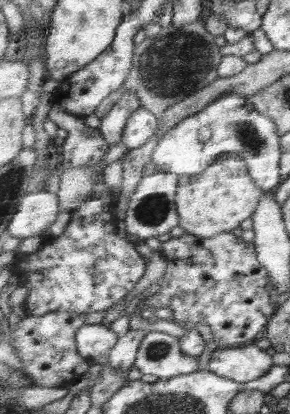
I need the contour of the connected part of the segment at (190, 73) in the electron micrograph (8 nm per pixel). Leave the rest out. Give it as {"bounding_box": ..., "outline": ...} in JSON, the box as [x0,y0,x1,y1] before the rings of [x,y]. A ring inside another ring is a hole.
{"bounding_box":[96,20,225,119],"outline":[[[204,20],[196,25],[176,27],[172,24],[164,27],[160,35],[146,38],[138,44],[136,52],[129,79],[97,109],[96,115],[100,119],[106,117],[129,91],[135,91],[140,96],[144,107],[162,119],[170,106],[188,99],[191,95],[215,83],[219,78],[219,67],[225,56],[222,48],[216,43],[216,36],[206,29]]]}

